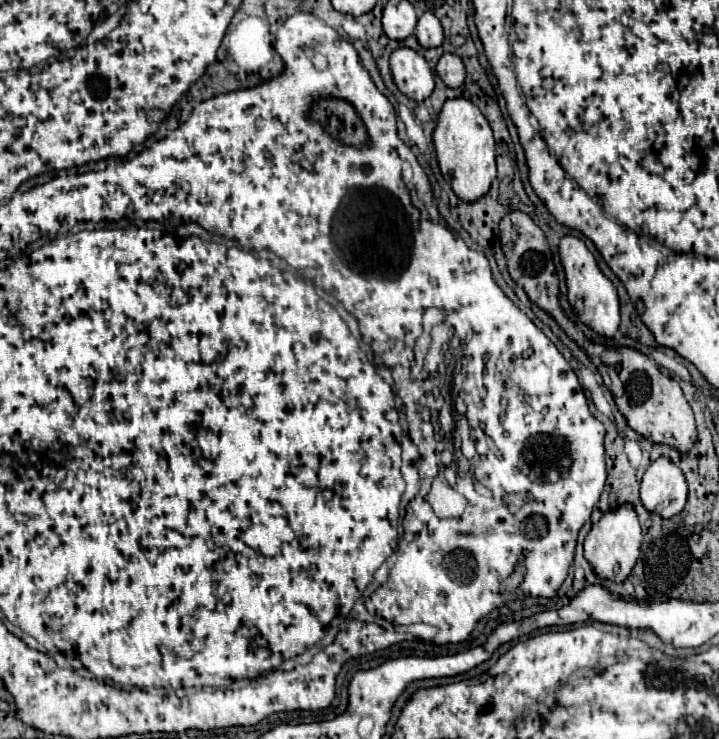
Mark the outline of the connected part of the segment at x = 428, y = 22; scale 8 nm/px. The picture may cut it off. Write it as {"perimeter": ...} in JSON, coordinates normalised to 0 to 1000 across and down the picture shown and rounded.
{"perimeter":[[[592,15],[579,34],[579,53],[587,64],[609,64],[618,55],[618,42],[615,42],[615,31],[612,26],[606,26],[606,20],[601,20],[598,15]]]}

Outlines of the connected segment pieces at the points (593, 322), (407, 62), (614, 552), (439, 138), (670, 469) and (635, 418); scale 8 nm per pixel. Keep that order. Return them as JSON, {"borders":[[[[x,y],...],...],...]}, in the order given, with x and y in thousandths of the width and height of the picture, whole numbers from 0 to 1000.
{"borders":[[[[784,318],[779,323],[779,350],[787,367],[787,386],[790,386],[790,407],[804,424],[807,434],[823,442],[829,451],[851,456],[860,448],[862,437],[862,410],[860,410],[860,394],[851,386],[851,380],[832,364],[832,356],[815,329],[807,321]]],[[[554,64],[548,66],[542,77],[542,93],[551,118],[576,137],[590,137],[604,123],[601,110],[601,93],[595,91],[592,80],[570,66],[570,64]]],[[[865,681],[857,689],[837,694],[837,700],[823,710],[821,721],[812,729],[812,751],[834,781],[851,786],[868,786],[887,756],[890,735],[893,735],[893,716],[887,694],[879,681]]],[[[623,134],[609,156],[604,175],[604,199],[609,223],[618,240],[623,240],[631,261],[645,272],[662,272],[679,261],[690,242],[687,218],[687,185],[670,150],[654,134]]],[[[918,618],[898,635],[890,659],[890,675],[901,691],[921,700],[935,700],[951,689],[954,673],[957,651],[937,624]]],[[[868,470],[868,488],[860,497],[860,507],[871,532],[865,540],[857,540],[857,548],[871,564],[873,575],[910,599],[924,599],[940,605],[943,610],[957,610],[968,597],[968,572],[943,516],[924,507],[910,488],[879,470]]]]}

